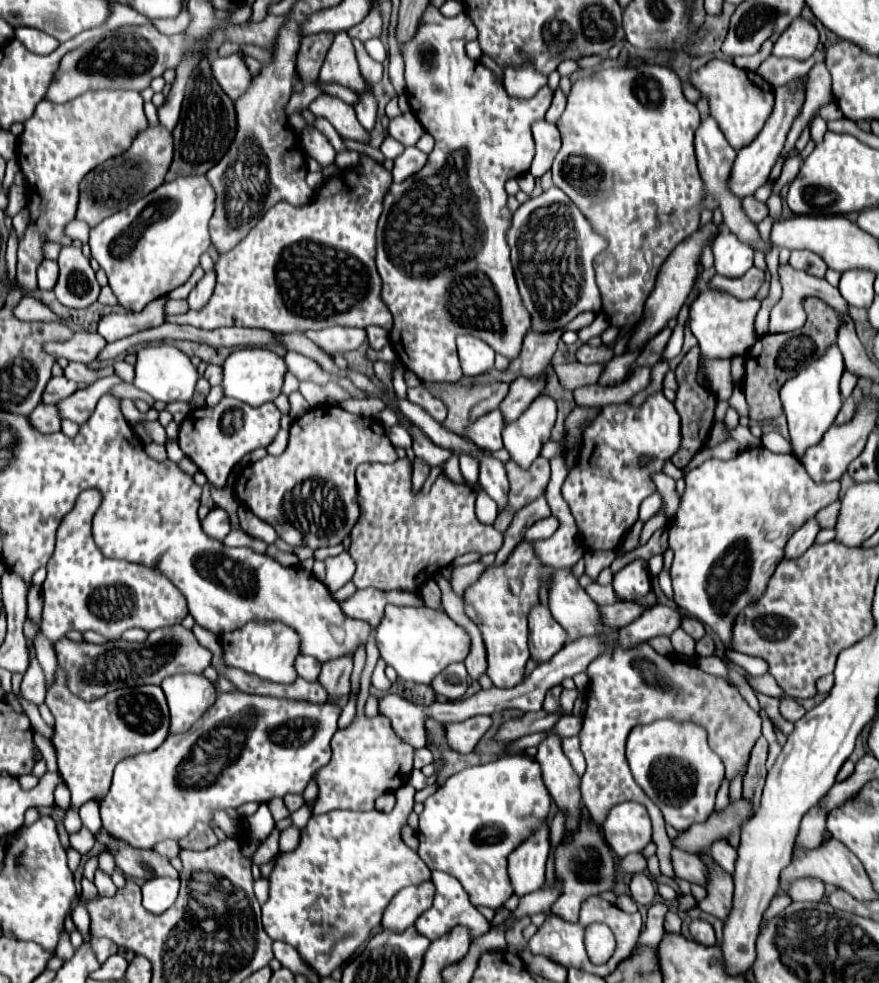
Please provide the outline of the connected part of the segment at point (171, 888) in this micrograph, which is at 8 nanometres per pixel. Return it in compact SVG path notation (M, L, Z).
M152 878L142 884L142 906L152 914L166 912L176 896L180 882L178 878Z

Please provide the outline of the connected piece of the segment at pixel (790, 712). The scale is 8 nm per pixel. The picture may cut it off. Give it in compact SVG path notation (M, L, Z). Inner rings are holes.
M784 696L782 700L780 700L780 712L782 712L782 716L786 718L786 720L790 720L790 722L796 722L796 720L800 720L802 716L804 716L804 706L802 704L798 704L794 698L790 698L790 696Z

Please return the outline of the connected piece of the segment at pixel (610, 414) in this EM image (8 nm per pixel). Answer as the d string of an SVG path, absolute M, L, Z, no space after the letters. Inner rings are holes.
M662 392L650 396L640 408L630 404L610 404L602 408L602 414L584 430L584 442L578 460L574 468L570 468L564 482L564 500L568 502L570 512L578 524L580 540L586 550L616 550L620 546L624 534L638 520L638 506L646 496L656 492L652 476L662 472L664 462L670 460L680 448L680 440L682 436L678 412Z

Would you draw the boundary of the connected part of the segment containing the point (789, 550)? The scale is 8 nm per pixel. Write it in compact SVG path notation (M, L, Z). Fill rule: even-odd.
M810 518L800 530L796 530L792 534L792 538L788 540L786 548L784 548L784 560L798 560L814 542L816 534L818 534L818 524L814 518Z

